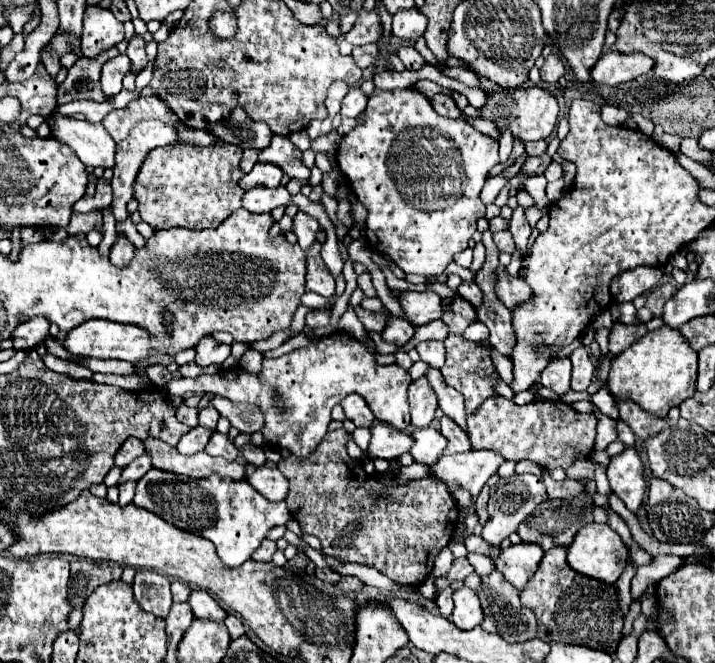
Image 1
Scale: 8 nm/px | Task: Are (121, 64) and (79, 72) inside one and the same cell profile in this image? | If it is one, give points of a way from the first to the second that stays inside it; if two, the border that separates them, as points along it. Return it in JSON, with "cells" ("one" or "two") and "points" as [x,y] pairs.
{"cells":"two","points":[[107,98],[102,93],[100,87],[101,70],[104,66],[104,63],[107,60],[113,59],[114,57],[120,55]]}

